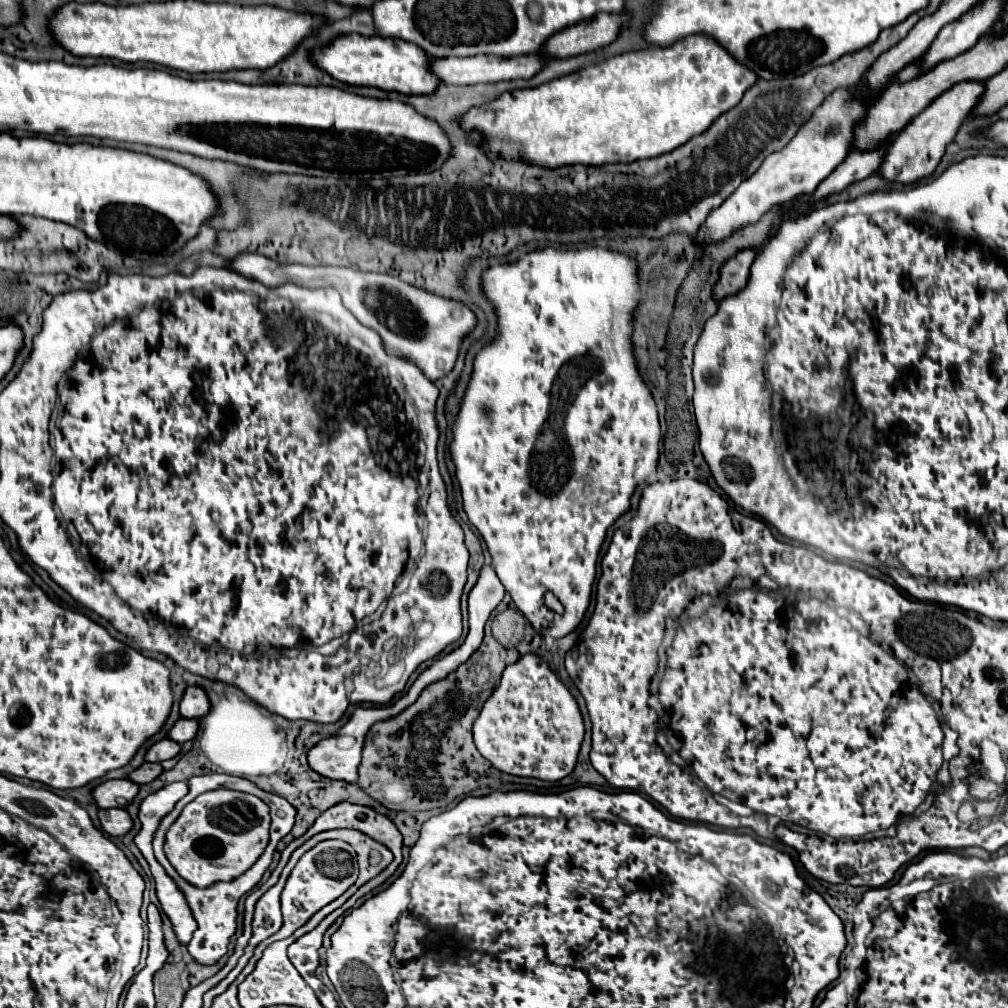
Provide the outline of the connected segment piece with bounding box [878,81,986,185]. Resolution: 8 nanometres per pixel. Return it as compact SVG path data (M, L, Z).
M962 81L962 83L956 83L952 89L944 91L940 97L936 97L936 101L932 101L932 105L928 105L928 109L924 109L924 113L914 117L894 137L892 145L888 147L886 159L882 161L878 171L888 181L896 181L896 183L904 183L904 185L930 177L934 173L934 169L938 167L946 147L954 141L960 125L966 121L968 115L972 115L972 111L980 103L984 91L986 91L986 87L980 85L980 81Z

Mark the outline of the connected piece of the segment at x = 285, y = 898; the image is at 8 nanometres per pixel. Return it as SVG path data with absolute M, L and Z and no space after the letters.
M338 839L322 841L312 851L308 851L304 857L300 857L300 861L292 869L292 873L286 881L286 887L282 891L282 917L284 917L284 923L282 923L280 931L274 933L270 939L278 941L278 939L290 937L318 909L322 909L324 905L328 905L336 897L340 897L350 885L354 885L354 881L358 877L356 869L358 869L358 859L356 859L354 847L348 845L346 841L338 841Z

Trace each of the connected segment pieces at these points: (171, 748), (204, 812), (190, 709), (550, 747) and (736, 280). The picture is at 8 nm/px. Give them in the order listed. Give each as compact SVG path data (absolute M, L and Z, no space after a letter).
M162 739L158 743L154 743L148 753L146 753L146 761L154 761L154 763L160 763L164 759L172 759L180 753L180 743L172 741L172 739Z
M214 789L202 793L184 807L166 833L164 853L174 869L192 885L208 887L214 881L230 881L244 873L264 851L270 829L270 807L250 793Z
M188 687L180 703L180 715L186 719L202 719L208 711L210 711L210 699L206 691L200 687Z
M527 654L504 669L496 693L474 721L474 743L482 757L504 773L542 781L558 781L572 773L582 739L584 721L576 699L536 654Z
M744 249L736 257L726 261L726 265L720 271L720 281L716 283L716 299L718 301L728 295L738 293L746 285L754 257L756 257L756 249Z

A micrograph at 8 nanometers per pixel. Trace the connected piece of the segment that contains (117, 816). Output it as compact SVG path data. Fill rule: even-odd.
M100 809L98 817L102 829L112 837L122 837L132 829L132 819L126 809Z

